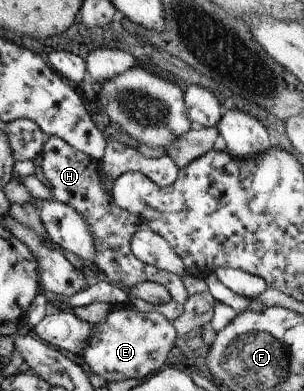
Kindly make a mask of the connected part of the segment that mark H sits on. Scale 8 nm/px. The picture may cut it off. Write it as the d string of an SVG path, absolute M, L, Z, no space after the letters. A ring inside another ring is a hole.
M48 136L43 142L39 154L41 156L39 167L41 167L45 181L49 183L50 199L74 209L86 223L86 229L90 233L94 249L91 262L95 270L121 288L129 288L143 282L157 282L166 287L172 299L181 303L182 306L188 296L181 284L180 277L141 263L131 253L130 239L133 233L142 226L141 221L127 211L119 209L100 182L100 179L103 178L104 182L112 183L122 173L139 172L148 176L158 186L168 186L175 181L178 172L177 164L172 161L171 157L164 153L159 158L145 158L134 148L107 140L101 159L96 160L73 149L57 136Z

